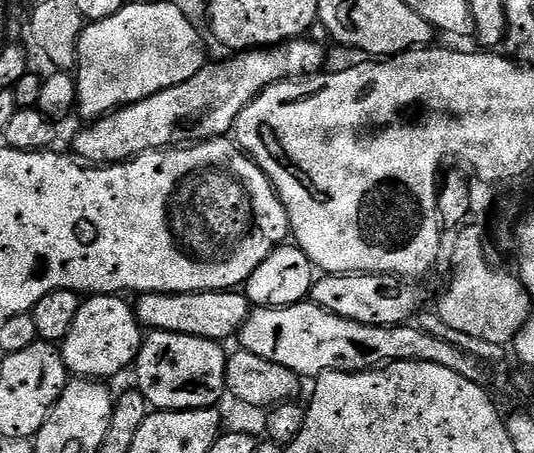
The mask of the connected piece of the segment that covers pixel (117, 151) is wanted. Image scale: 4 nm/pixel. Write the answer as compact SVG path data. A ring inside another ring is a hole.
M300 37L270 49L244 51L227 57L231 59L224 63L208 62L196 75L189 77L189 81L130 103L98 121L88 122L87 128L75 135L74 154L87 165L110 165L126 163L147 151L226 136L234 128L241 109L252 103L266 87L320 74L324 70L323 51L324 44L316 43L311 37Z

